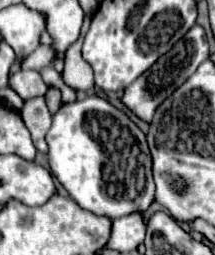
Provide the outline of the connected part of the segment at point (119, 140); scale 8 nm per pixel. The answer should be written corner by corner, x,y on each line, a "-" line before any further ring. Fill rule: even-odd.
87,96
73,104
63,104
53,116
53,126
47,132
49,144
49,166
53,176
63,184
69,196
93,214
107,214
121,218
133,212
145,212
155,202
155,184
151,174
151,154
147,148
145,134
115,106
99,96

